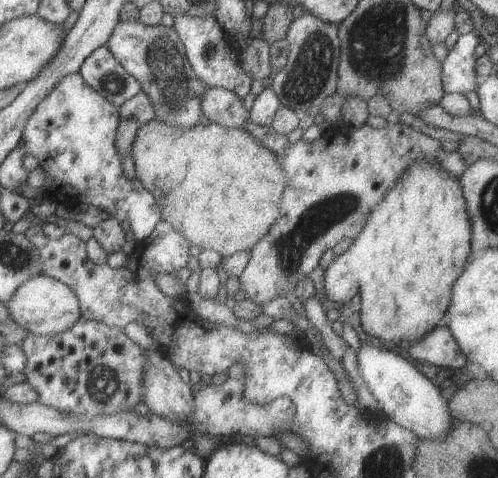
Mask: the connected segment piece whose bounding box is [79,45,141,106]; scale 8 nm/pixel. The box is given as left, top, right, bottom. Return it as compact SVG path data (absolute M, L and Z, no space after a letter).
M107 46L96 48L83 60L79 74L103 98L123 105L141 90L141 83L111 54Z

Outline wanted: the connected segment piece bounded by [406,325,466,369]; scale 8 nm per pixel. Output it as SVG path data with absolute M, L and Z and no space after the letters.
M435 326L419 342L411 342L406 348L411 358L443 368L463 368L466 359L459 352L455 340L445 326Z

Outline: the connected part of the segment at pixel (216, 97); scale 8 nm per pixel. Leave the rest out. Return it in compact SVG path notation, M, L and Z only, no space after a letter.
M205 88L199 102L203 116L223 128L243 129L250 120L249 110L243 108L241 99L224 88Z

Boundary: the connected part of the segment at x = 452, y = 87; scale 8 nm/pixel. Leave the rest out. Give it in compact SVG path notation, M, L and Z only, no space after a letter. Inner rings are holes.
M475 32L459 35L457 41L449 51L445 60L440 62L442 67L441 81L445 93L475 92L475 72L473 50L481 42Z

